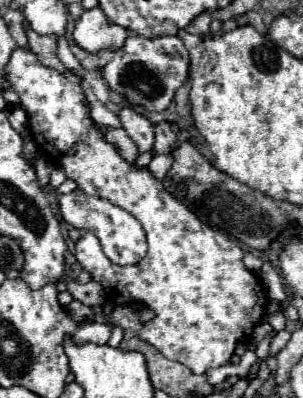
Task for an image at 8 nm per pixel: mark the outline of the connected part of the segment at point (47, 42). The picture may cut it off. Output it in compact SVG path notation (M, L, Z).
M27 20L23 22L25 24L25 30L27 30L27 38L29 38L29 48L39 56L39 60L49 66L49 68L55 68L59 72L65 72L67 68L59 62L57 58L57 38L53 36L41 36L37 34L29 24Z

